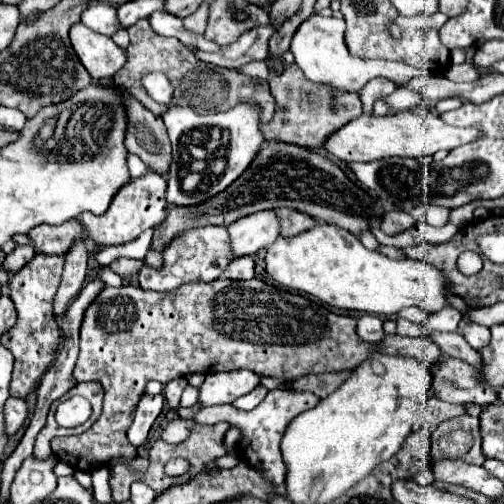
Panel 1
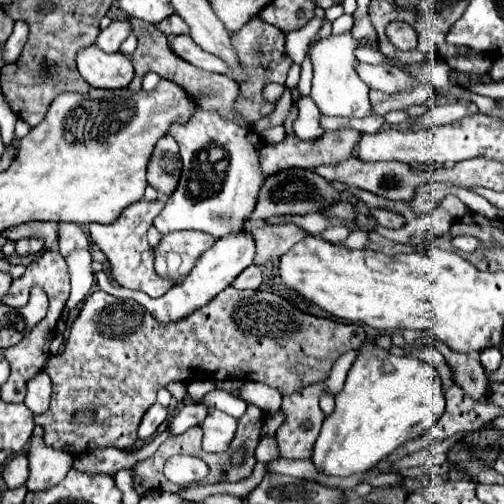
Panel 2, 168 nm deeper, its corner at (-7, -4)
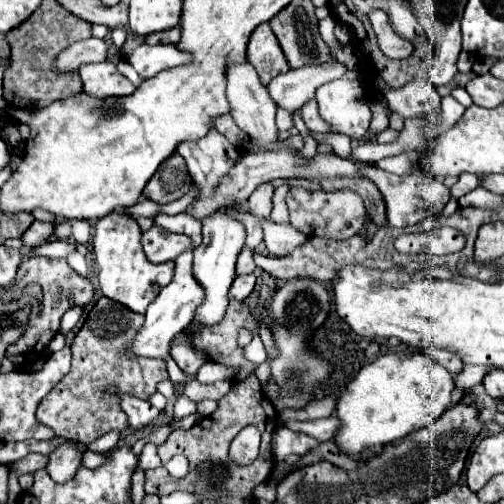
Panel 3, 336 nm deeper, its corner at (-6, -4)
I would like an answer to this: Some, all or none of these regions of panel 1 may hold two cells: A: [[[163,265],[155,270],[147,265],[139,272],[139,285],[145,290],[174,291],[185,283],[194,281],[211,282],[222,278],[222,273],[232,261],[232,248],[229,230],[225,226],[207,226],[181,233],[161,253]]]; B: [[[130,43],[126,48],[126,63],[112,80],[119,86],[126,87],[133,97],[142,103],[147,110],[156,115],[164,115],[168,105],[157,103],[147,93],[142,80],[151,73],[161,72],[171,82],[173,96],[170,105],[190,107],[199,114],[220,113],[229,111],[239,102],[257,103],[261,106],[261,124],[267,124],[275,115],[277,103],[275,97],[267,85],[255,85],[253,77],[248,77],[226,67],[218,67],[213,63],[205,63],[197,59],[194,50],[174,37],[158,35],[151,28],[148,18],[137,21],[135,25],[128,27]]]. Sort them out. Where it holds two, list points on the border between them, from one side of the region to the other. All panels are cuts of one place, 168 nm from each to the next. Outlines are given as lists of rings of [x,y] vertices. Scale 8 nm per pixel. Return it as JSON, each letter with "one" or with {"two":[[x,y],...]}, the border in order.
{"A":"one","B":"one"}

